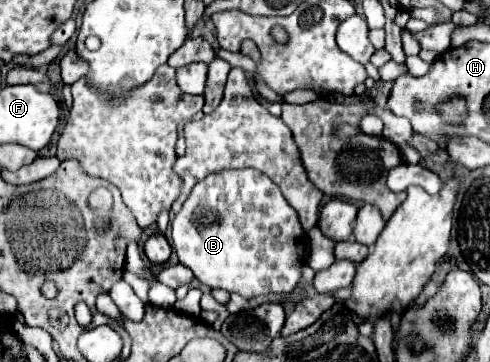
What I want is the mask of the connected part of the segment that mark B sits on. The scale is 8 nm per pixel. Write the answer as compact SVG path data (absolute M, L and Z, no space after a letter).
M253 168L213 172L201 180L191 190L183 208L175 214L171 222L171 238L179 262L209 288L223 288L243 298L253 298L261 294L289 294L301 280L301 266L305 262L307 246L297 212L289 206L279 186Z

